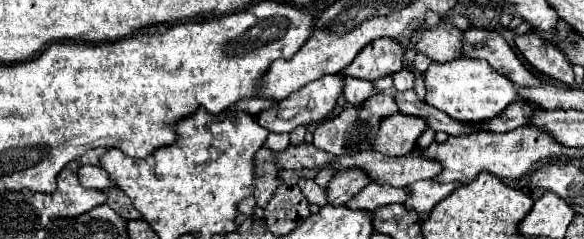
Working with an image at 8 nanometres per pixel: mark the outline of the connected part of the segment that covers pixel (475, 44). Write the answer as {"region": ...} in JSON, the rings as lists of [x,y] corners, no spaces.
{"region":[[[470,28],[464,32],[464,48],[462,54],[468,58],[484,58],[490,62],[494,70],[510,78],[518,88],[532,88],[538,84],[544,84],[536,74],[532,74],[520,58],[512,52],[508,42],[498,30],[482,30],[482,28]]]}

